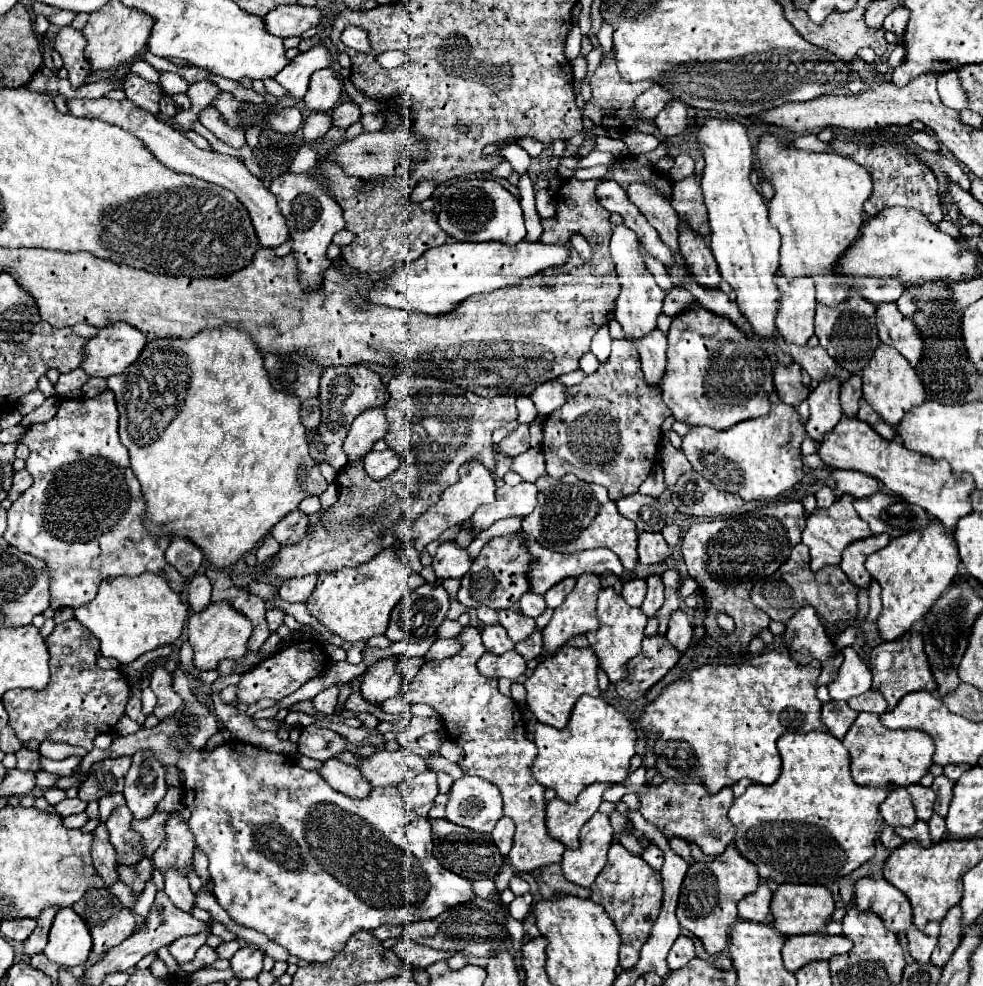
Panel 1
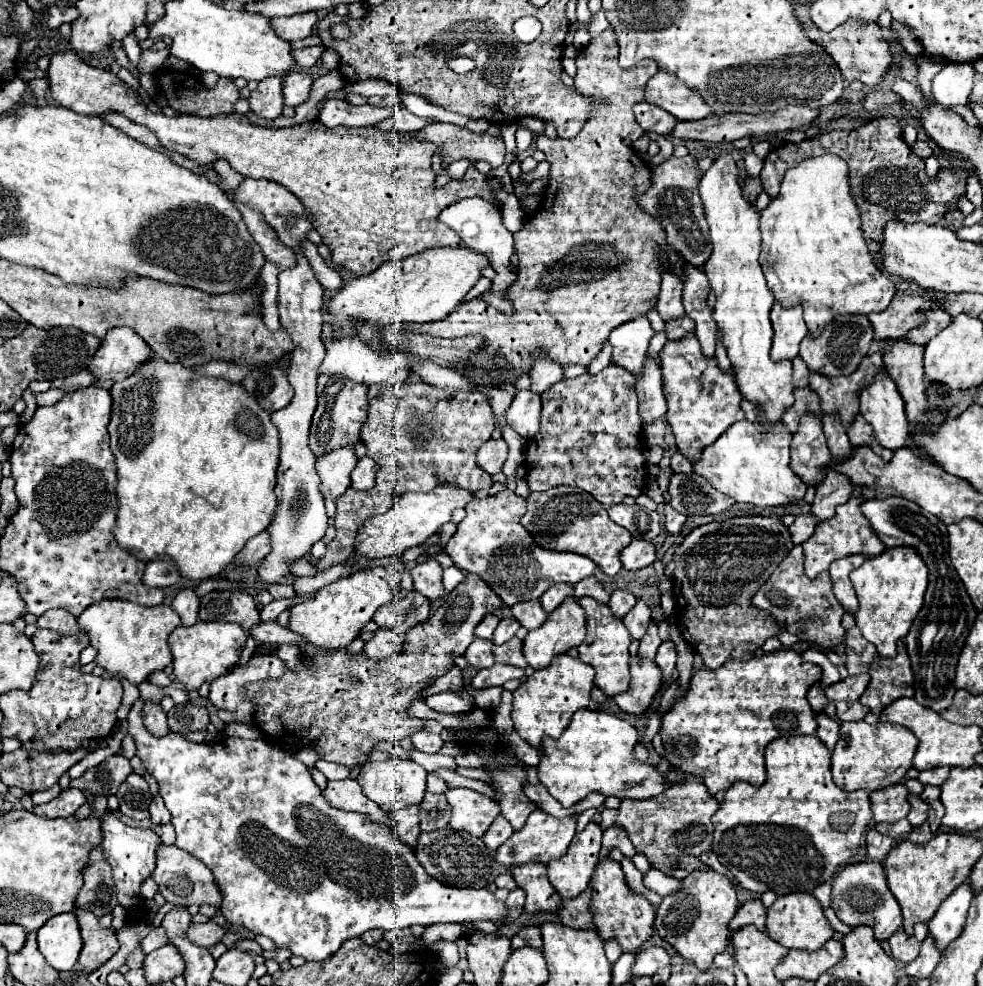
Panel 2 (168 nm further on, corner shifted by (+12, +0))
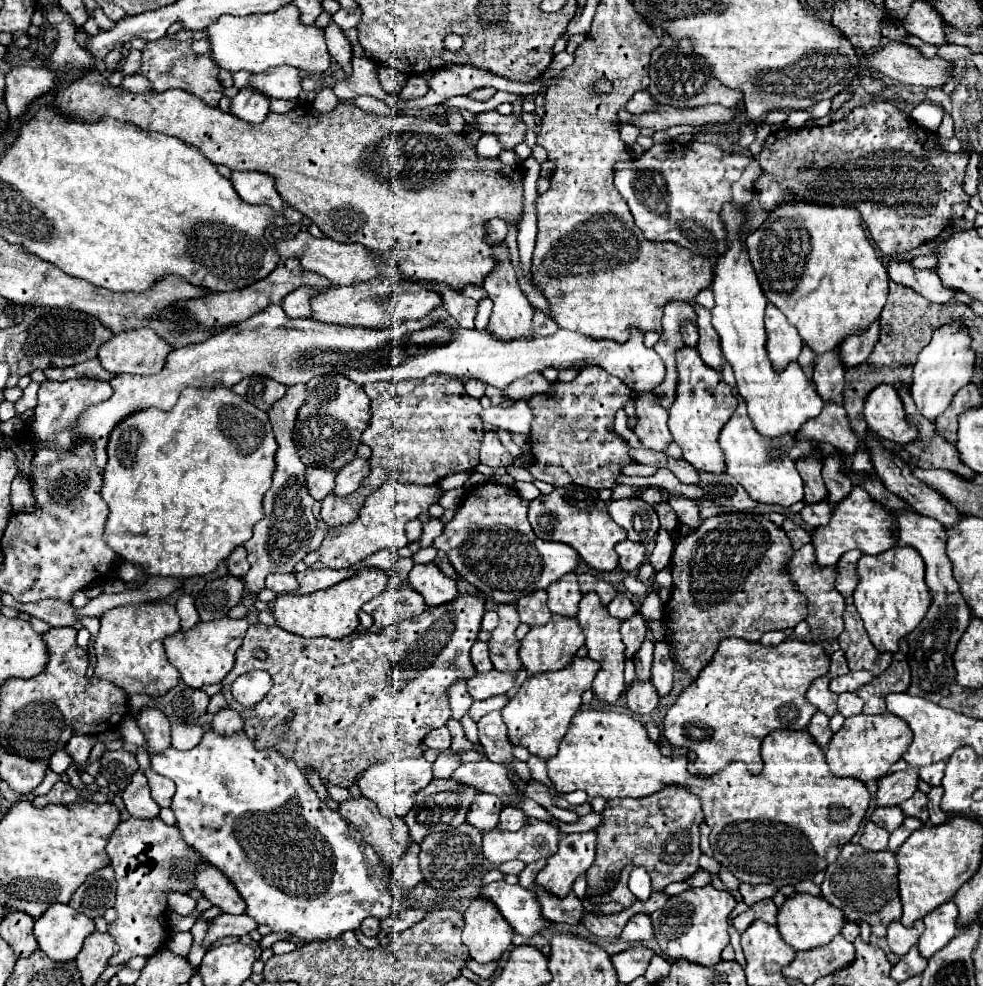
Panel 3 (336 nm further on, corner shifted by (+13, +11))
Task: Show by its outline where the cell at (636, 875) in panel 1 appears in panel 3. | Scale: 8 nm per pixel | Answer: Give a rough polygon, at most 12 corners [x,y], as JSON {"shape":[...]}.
{"shape":[[647,912],[629,918],[621,932],[625,942],[647,942],[653,924]]}

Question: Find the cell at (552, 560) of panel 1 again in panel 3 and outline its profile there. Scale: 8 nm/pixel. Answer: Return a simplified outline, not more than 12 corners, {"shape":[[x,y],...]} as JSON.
{"shape":[[513,488],[469,490],[435,548],[497,604],[579,564]]}

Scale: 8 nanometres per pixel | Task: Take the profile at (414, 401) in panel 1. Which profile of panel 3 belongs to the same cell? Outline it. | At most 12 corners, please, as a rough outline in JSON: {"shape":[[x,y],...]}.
{"shape":[[459,378],[371,382],[371,474],[329,494],[351,524],[389,480],[477,472],[481,402]]}

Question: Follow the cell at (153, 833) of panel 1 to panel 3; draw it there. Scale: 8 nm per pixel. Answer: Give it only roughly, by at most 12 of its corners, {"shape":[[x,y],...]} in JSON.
{"shape":[[147,770],[153,800],[169,808],[175,784]]}

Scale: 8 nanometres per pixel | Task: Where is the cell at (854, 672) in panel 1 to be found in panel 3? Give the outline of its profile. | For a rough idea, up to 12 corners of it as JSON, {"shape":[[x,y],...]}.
{"shape":[[867,670],[849,672],[831,680],[831,690],[855,692],[873,680]]}

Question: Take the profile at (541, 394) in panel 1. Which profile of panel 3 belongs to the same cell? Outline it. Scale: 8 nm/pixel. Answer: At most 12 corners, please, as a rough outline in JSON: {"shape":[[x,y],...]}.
{"shape":[[529,400],[481,410],[493,428],[529,434],[535,420]]}

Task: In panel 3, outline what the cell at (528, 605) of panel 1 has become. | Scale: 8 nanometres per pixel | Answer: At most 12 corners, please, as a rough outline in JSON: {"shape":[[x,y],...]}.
{"shape":[[545,590],[519,598],[521,622],[529,626],[547,624]]}

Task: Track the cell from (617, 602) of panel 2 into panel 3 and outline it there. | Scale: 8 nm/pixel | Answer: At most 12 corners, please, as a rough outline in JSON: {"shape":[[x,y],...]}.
{"shape":[[627,592],[607,604],[611,616],[625,620],[637,612]]}

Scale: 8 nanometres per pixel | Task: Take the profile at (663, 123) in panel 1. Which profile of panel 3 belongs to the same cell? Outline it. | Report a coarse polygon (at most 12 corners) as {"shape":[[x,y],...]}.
{"shape":[[639,90],[629,100],[634,115],[651,111],[657,103],[647,90]]}

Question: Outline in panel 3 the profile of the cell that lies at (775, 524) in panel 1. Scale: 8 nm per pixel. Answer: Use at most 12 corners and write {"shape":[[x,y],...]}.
{"shape":[[763,514],[677,542],[667,640],[691,678],[721,640],[793,628],[793,546]]}

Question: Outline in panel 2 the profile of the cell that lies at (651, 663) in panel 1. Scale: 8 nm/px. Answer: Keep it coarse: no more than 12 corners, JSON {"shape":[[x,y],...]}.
{"shape":[[630,661],[630,687],[614,697],[620,709],[642,715],[660,689],[654,661]]}

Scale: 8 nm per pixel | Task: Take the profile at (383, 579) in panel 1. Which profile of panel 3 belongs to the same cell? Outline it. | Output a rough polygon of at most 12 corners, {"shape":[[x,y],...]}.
{"shape":[[373,566],[305,596],[275,598],[283,630],[345,638],[387,590]]}

